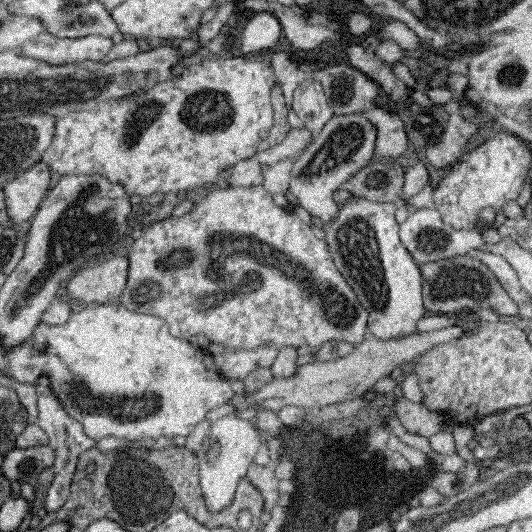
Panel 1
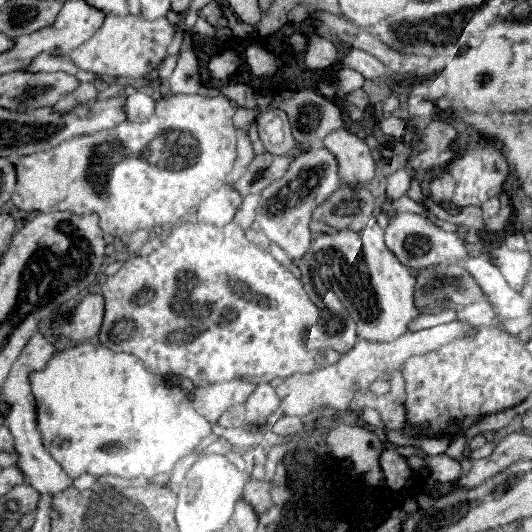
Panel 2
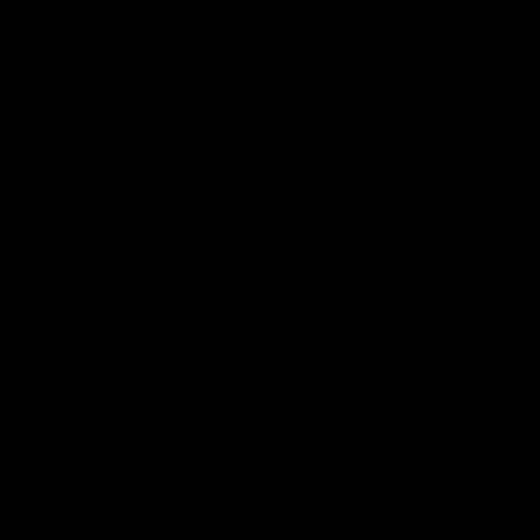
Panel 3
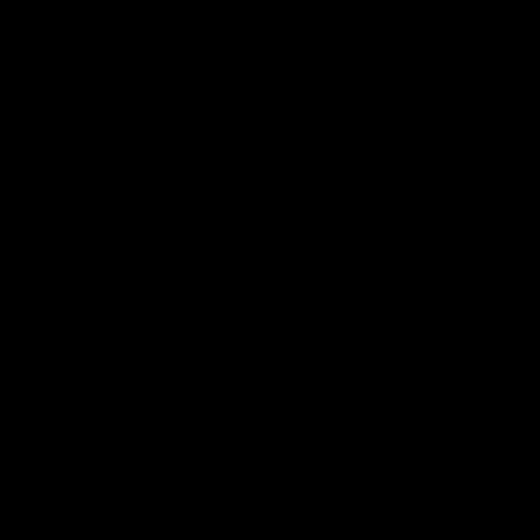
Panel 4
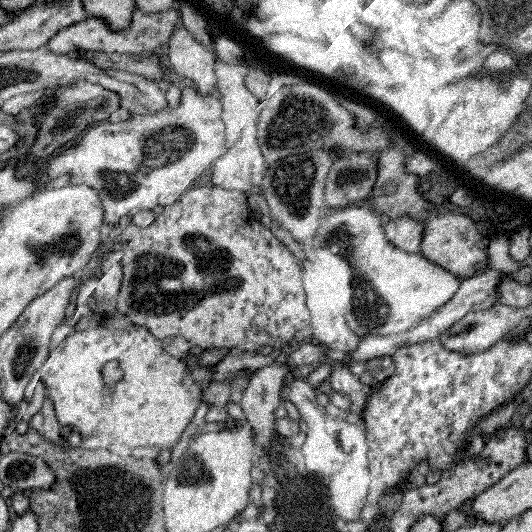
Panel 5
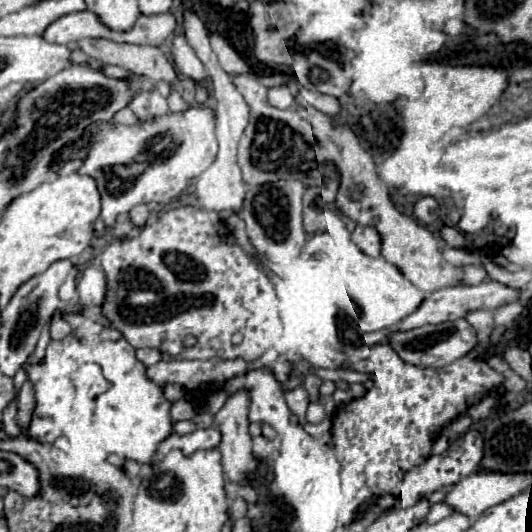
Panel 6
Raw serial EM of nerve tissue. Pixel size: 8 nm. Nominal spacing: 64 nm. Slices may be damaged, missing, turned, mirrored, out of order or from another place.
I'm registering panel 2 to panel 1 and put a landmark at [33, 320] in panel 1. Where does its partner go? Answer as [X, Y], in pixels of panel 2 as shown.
[7, 362]

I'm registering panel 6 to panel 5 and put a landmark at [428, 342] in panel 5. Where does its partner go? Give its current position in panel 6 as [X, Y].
[391, 348]

